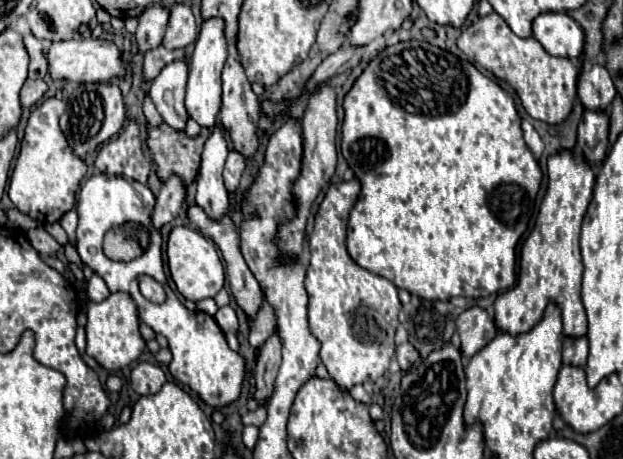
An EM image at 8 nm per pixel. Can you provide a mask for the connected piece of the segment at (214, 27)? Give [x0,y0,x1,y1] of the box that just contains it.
[185,18,227,128]

